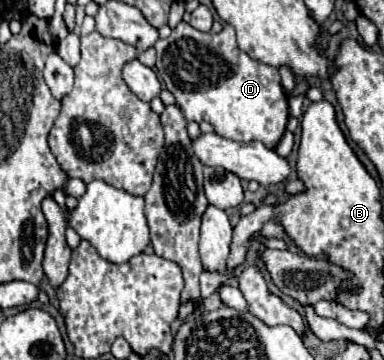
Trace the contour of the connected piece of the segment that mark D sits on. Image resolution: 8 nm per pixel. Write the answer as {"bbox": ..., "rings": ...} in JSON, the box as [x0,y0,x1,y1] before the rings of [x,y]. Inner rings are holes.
{"bbox":[154,22,288,148],"rings":[[[180,22],[172,30],[172,34],[166,40],[158,40],[154,48],[158,52],[156,74],[164,82],[166,90],[170,90],[172,96],[176,98],[176,106],[182,110],[186,120],[210,122],[214,126],[214,132],[228,140],[236,142],[258,140],[268,148],[276,148],[286,130],[288,120],[288,102],[280,86],[280,72],[272,66],[252,60],[246,52],[242,52],[236,46],[236,32],[230,24],[224,24],[224,30],[220,34],[212,34],[194,30],[190,24]]]}

